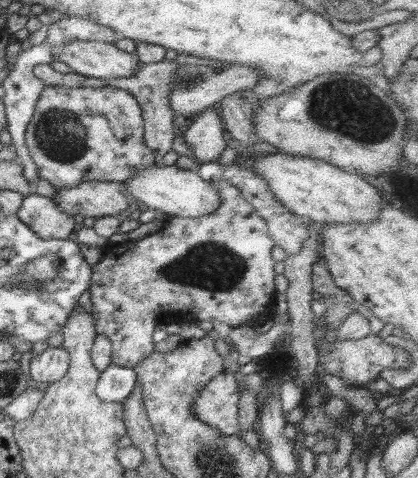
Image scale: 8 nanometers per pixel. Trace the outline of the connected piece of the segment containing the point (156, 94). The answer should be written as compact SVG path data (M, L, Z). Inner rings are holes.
M164 60L144 64L142 68L132 77L111 78L107 84L128 91L141 107L144 121L143 140L148 148L155 152L156 160L161 161L162 157L172 150L172 143L175 137L174 125L172 125L174 113L170 110L169 96L173 85L174 77L180 65L174 61Z

